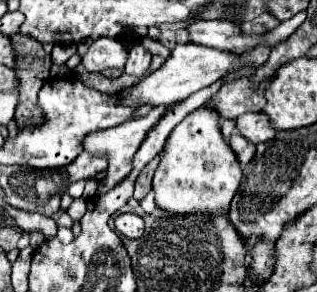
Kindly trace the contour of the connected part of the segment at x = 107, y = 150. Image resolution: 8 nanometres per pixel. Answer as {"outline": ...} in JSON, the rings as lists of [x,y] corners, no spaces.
{"outline":[[[153,107],[143,119],[111,127],[109,131],[95,131],[93,135],[89,135],[89,139],[85,139],[83,149],[95,157],[107,157],[109,163],[107,177],[99,191],[113,187],[131,171],[135,151],[139,149],[147,131],[159,121],[165,109],[167,107]]]}

